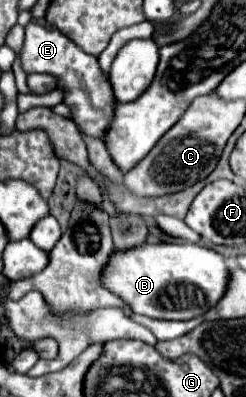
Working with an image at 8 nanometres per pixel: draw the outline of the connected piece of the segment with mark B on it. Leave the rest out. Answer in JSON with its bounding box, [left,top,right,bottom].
[101,244,229,320]

